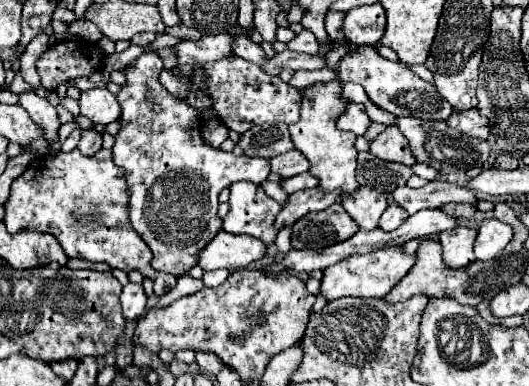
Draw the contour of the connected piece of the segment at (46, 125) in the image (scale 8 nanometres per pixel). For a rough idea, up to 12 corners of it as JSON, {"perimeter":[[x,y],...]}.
{"perimeter":[[19,95],[19,105],[43,129],[49,145],[59,141],[59,117],[47,99]]}

